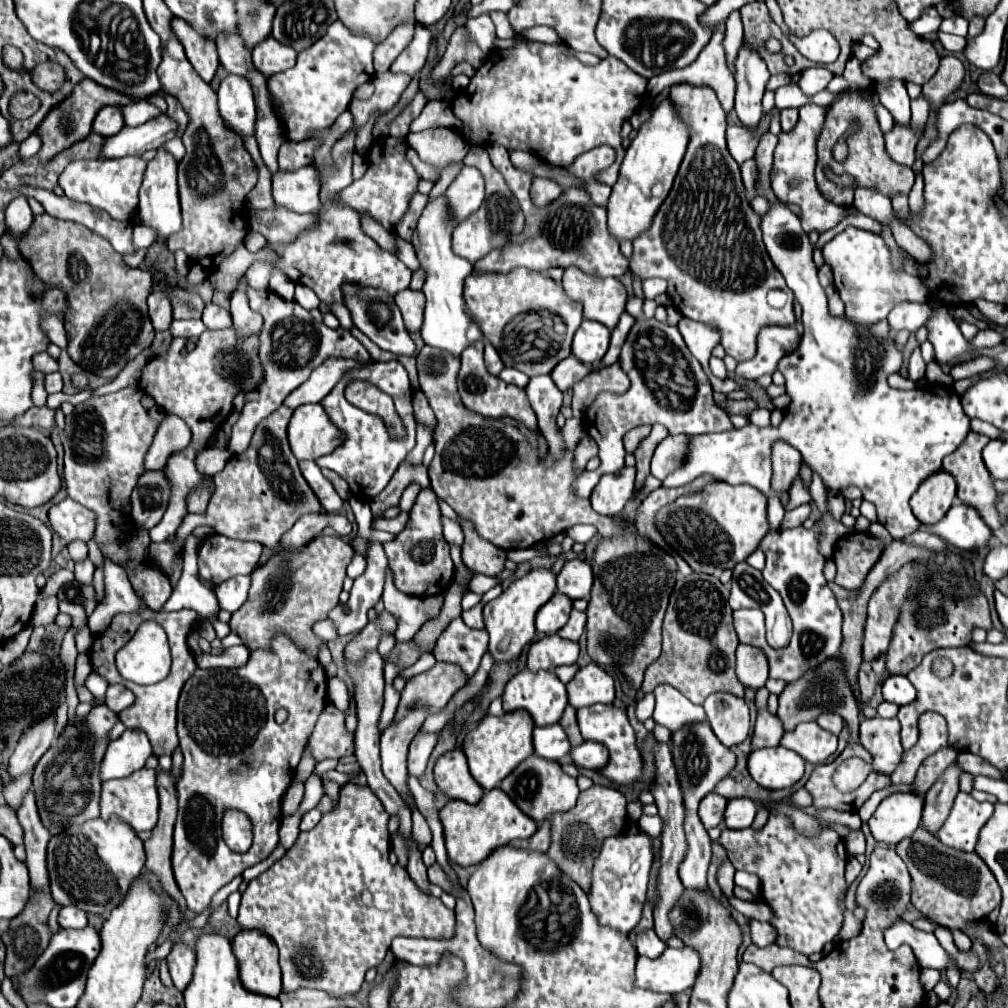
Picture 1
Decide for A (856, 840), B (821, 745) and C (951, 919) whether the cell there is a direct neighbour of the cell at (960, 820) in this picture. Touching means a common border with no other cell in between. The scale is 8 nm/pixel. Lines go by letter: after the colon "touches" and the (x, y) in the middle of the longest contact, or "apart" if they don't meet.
A: apart
B: apart
C: touches (952, 847)

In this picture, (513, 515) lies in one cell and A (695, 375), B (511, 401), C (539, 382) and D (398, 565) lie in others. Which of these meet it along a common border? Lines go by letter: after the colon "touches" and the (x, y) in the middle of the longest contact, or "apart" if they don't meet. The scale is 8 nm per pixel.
A: touches (576, 491)
B: touches (482, 413)
C: touches (562, 445)
D: touches (434, 492)

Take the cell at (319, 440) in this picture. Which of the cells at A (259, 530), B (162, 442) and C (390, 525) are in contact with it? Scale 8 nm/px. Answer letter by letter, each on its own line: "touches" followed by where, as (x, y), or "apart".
A: touches (288, 439)
B: apart
C: apart

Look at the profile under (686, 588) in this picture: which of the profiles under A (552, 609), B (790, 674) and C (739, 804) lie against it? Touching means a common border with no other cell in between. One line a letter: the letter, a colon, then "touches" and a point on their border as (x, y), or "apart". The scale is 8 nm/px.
A: apart
B: touches (734, 627)
C: apart

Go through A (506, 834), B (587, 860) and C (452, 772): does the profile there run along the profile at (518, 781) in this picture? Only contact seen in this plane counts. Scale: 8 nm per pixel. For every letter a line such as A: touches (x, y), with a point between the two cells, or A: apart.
A: touches (517, 805)
B: touches (568, 809)
C: apart

